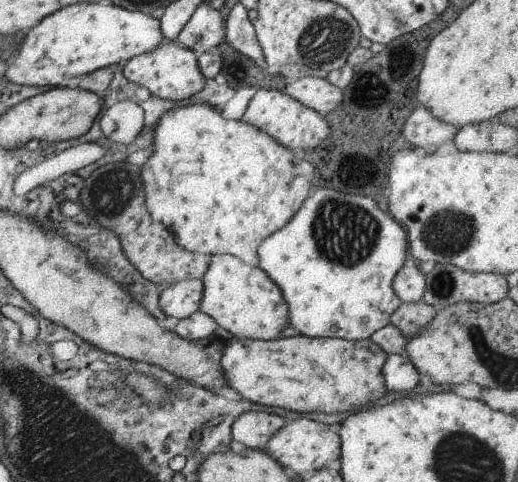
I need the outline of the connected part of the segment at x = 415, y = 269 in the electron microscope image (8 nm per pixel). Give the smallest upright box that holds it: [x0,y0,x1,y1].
[393,254,426,303]

